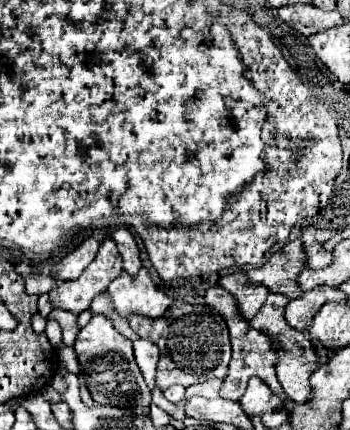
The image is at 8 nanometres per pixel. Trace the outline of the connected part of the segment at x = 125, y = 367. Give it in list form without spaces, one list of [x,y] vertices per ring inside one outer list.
[[[94,315],[86,327],[80,329],[74,351],[78,355],[80,363],[80,381],[88,387],[92,399],[100,405],[130,405],[136,409],[136,413],[150,411],[150,389],[144,383],[142,373],[138,371],[138,365],[132,355],[132,341],[120,335],[110,319],[104,315]]]

